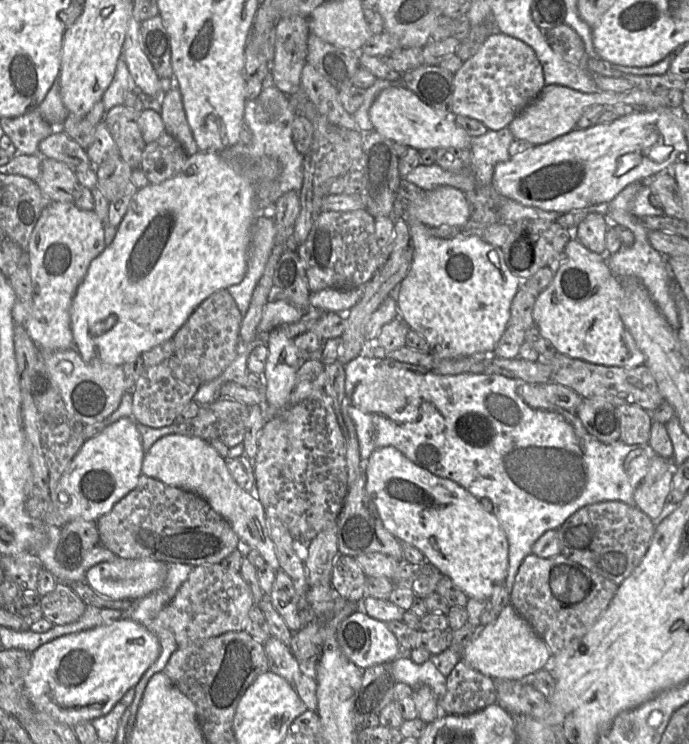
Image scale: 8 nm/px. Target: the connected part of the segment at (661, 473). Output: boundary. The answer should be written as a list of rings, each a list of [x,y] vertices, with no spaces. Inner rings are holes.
[[[656,455],[649,464],[646,476],[634,491],[635,506],[654,524],[669,500],[672,478],[670,461]]]

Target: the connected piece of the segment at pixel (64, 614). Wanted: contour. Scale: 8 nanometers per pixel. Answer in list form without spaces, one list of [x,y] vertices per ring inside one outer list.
[[[57,582],[53,592],[42,596],[39,605],[44,617],[54,625],[77,621],[85,612],[86,605],[67,583]]]

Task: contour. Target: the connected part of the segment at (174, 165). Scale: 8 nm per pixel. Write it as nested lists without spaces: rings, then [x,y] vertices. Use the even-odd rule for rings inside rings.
[[[164,131],[157,140],[146,144],[142,153],[140,168],[150,184],[159,184],[182,172],[188,157],[181,144],[172,135]]]

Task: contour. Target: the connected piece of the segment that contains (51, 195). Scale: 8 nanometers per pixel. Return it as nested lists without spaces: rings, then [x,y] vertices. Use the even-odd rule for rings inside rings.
[[[42,157],[41,173],[35,181],[52,202],[72,202],[79,182],[74,169],[54,158]]]

